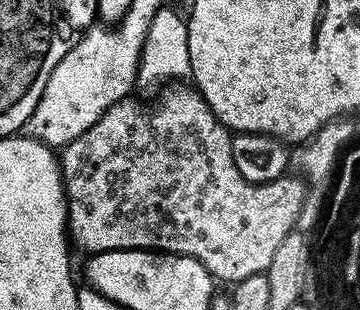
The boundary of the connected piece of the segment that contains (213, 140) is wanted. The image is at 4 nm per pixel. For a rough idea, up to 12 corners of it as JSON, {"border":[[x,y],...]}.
{"border":[[189,83],[60,150],[86,254],[266,272],[305,206]]}

